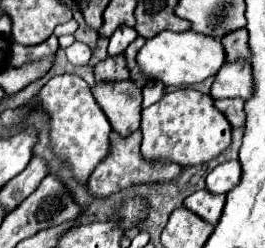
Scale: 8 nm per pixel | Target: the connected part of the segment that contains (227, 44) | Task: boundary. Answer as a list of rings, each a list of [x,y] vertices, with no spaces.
[[[245,28],[231,32],[227,38],[221,38],[221,44],[223,44],[225,52],[227,52],[227,62],[237,60],[237,58],[247,58],[247,60],[249,60],[247,42],[245,42],[245,40],[247,40]]]

